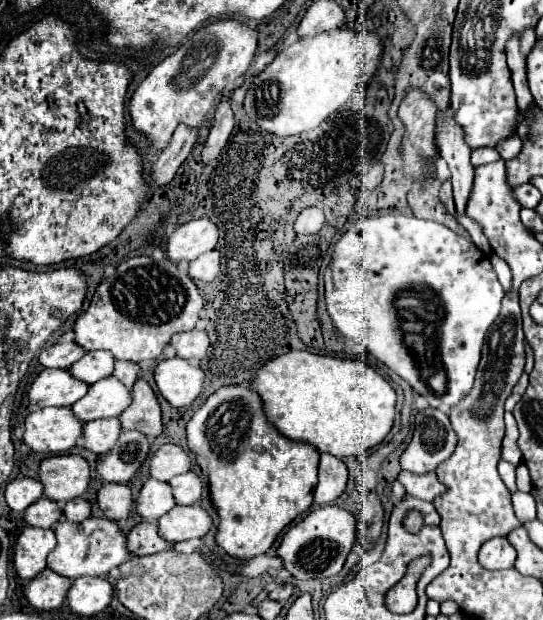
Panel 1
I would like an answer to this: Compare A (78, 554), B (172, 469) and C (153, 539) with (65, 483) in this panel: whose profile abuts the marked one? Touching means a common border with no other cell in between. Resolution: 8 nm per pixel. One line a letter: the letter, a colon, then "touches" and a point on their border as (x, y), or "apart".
A: apart
B: apart
C: apart

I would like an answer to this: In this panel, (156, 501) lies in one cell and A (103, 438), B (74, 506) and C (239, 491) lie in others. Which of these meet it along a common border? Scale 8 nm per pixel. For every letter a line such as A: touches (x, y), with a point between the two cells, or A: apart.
A: apart
B: apart
C: apart

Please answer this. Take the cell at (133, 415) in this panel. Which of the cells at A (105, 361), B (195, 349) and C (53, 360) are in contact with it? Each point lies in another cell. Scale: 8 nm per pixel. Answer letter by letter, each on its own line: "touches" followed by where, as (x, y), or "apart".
A: apart
B: apart
C: apart

